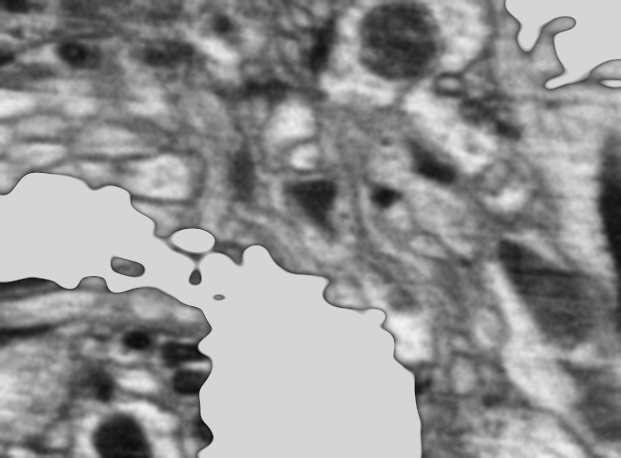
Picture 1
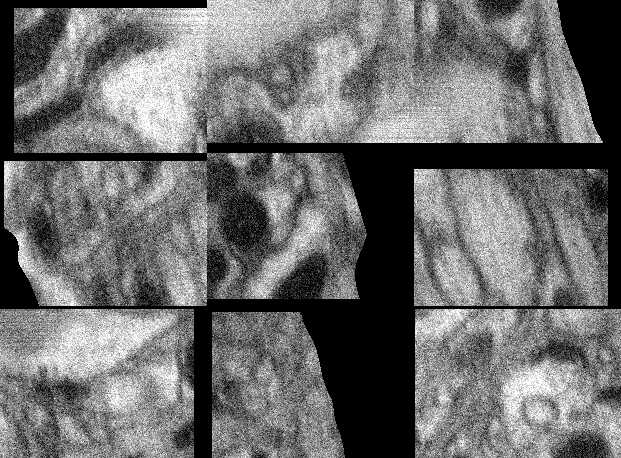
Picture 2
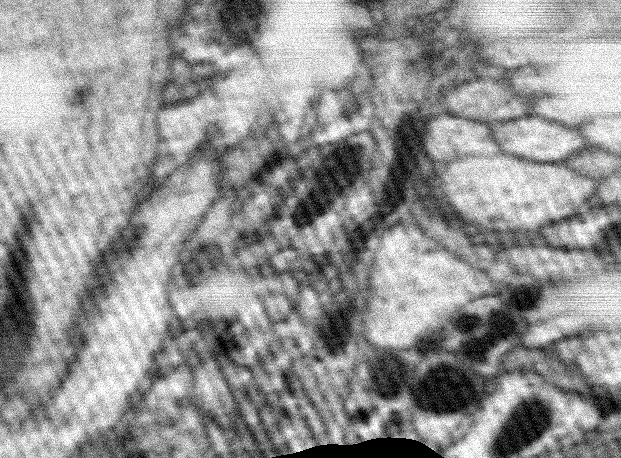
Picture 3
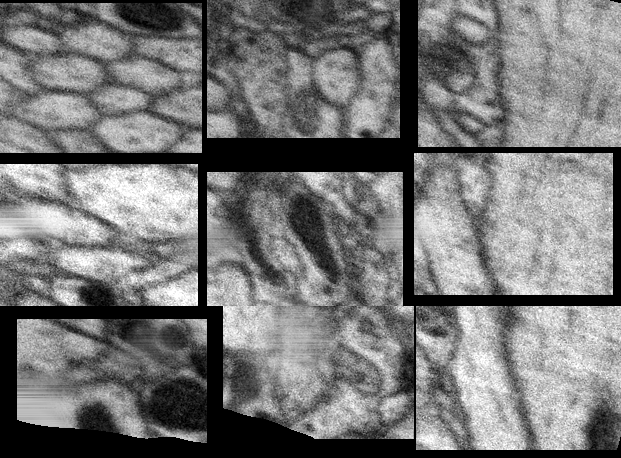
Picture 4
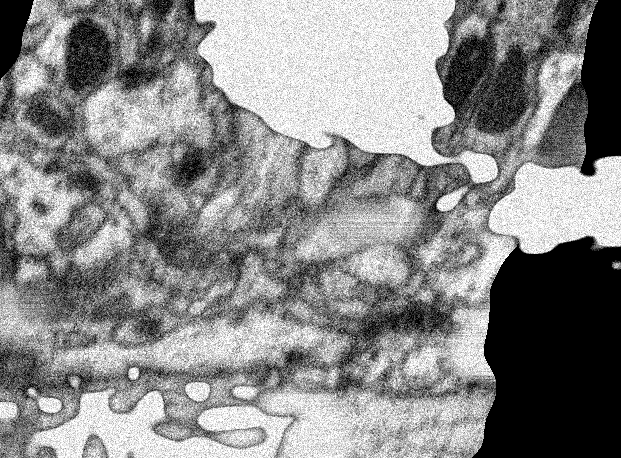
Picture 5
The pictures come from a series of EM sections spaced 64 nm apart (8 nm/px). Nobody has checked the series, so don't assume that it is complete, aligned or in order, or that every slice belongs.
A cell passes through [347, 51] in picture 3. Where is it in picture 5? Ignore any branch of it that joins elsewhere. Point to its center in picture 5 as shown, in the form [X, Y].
[384, 267]

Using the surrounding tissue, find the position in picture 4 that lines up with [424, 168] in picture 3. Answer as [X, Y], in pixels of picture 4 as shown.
[223, 199]

